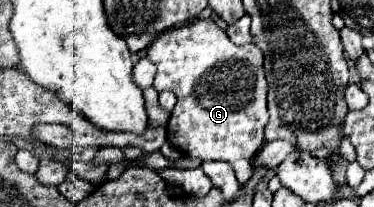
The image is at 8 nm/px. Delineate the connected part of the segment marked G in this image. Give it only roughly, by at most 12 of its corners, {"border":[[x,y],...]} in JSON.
{"border":[[212,19],[154,39],[168,141],[244,183],[268,123],[264,57]]}

